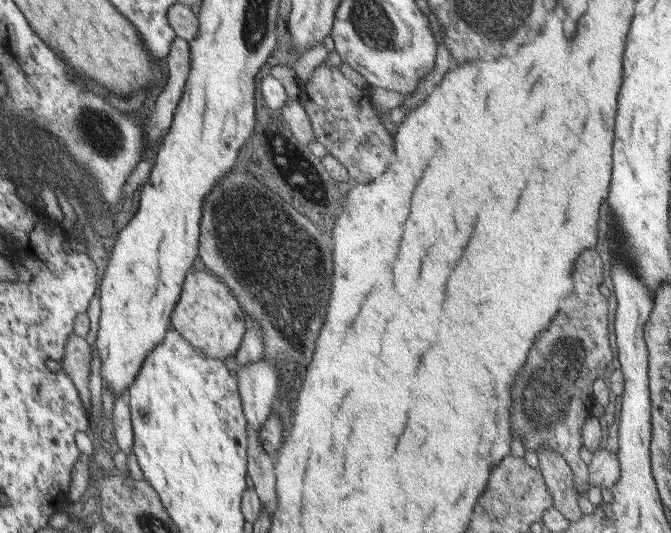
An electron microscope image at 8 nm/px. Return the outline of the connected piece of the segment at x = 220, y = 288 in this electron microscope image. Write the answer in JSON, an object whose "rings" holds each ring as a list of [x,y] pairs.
{"rings":[[[192,270],[188,275],[182,297],[172,314],[172,326],[193,346],[210,357],[227,360],[240,351],[248,326],[247,314],[232,290],[215,274]]]}

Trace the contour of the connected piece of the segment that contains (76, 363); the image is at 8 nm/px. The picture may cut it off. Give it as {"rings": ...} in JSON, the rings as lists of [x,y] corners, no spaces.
{"rings":[[[73,333],[68,338],[68,345],[66,346],[65,360],[61,363],[60,370],[65,371],[74,380],[74,383],[79,389],[83,404],[88,410],[90,418],[91,404],[91,390],[89,390],[89,376],[91,376],[91,346],[89,342]]]}

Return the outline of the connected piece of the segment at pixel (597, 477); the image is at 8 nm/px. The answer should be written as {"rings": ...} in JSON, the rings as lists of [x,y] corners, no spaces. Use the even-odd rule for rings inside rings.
{"rings":[[[598,448],[593,452],[590,464],[587,465],[589,482],[592,486],[611,488],[620,477],[620,466],[616,454]]]}

